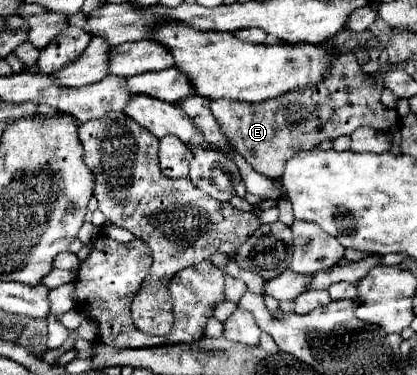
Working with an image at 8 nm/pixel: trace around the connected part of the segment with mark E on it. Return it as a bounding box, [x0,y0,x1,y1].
[211,53,399,177]

